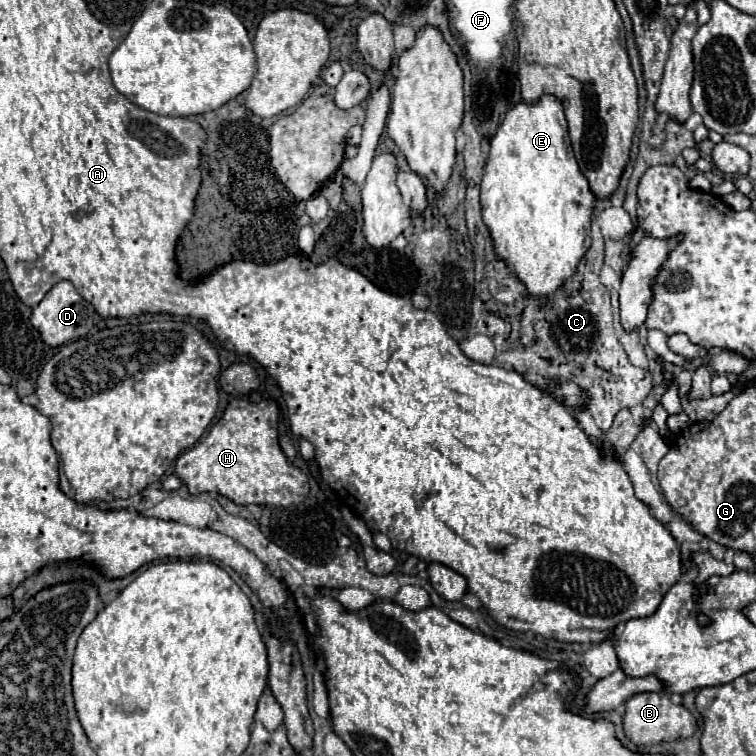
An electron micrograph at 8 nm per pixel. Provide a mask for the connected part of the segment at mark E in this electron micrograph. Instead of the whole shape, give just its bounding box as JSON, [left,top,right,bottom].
[480,95,596,299]

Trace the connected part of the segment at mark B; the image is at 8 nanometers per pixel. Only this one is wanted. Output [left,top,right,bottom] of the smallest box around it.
[624,691,698,745]

